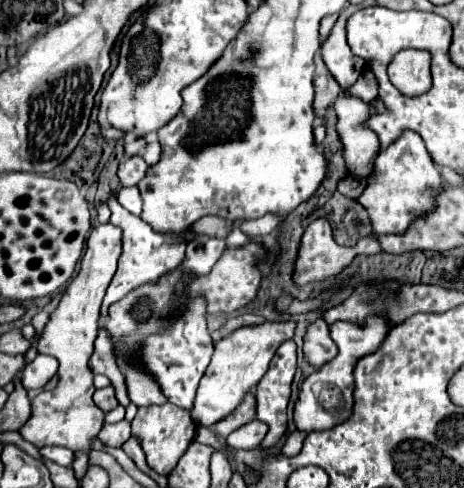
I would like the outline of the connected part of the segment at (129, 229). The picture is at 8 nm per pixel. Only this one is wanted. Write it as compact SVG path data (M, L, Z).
M112 197L108 201L108 207L112 211L110 223L118 225L124 233L124 251L118 259L118 271L110 281L110 287L106 291L104 303L102 303L102 317L100 317L100 327L104 327L106 321L106 313L108 313L108 305L116 303L116 299L122 299L128 291L144 285L144 283L152 283L156 281L160 275L172 271L174 267L178 267L184 259L184 249L186 249L186 239L182 233L160 233L154 231L148 223L144 223L140 217L132 215L130 211L126 211L116 197Z

